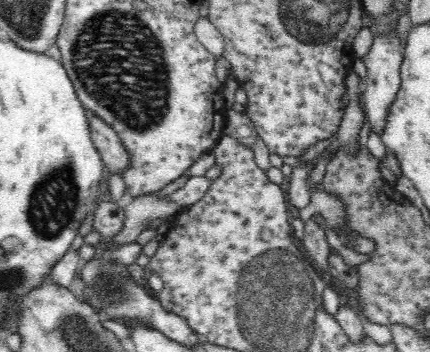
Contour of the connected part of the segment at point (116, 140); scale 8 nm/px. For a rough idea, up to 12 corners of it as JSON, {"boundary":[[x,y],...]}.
{"boundary":[[86,110],[103,165],[121,173],[130,164],[118,133]]}

